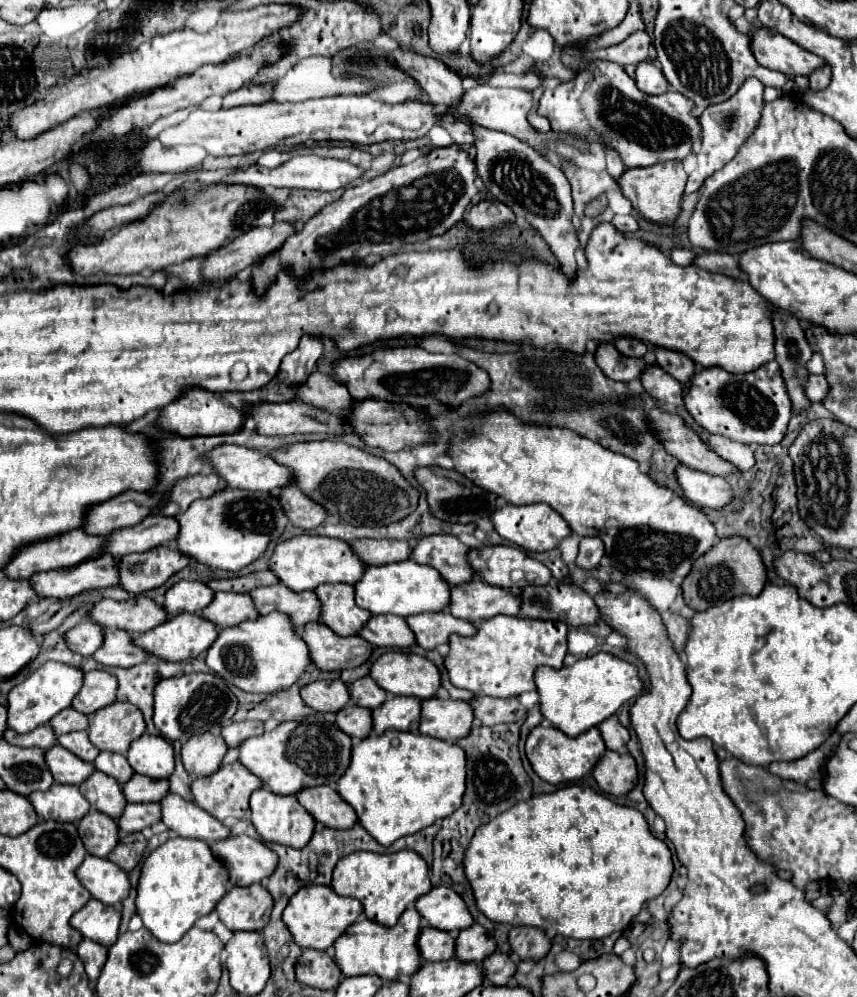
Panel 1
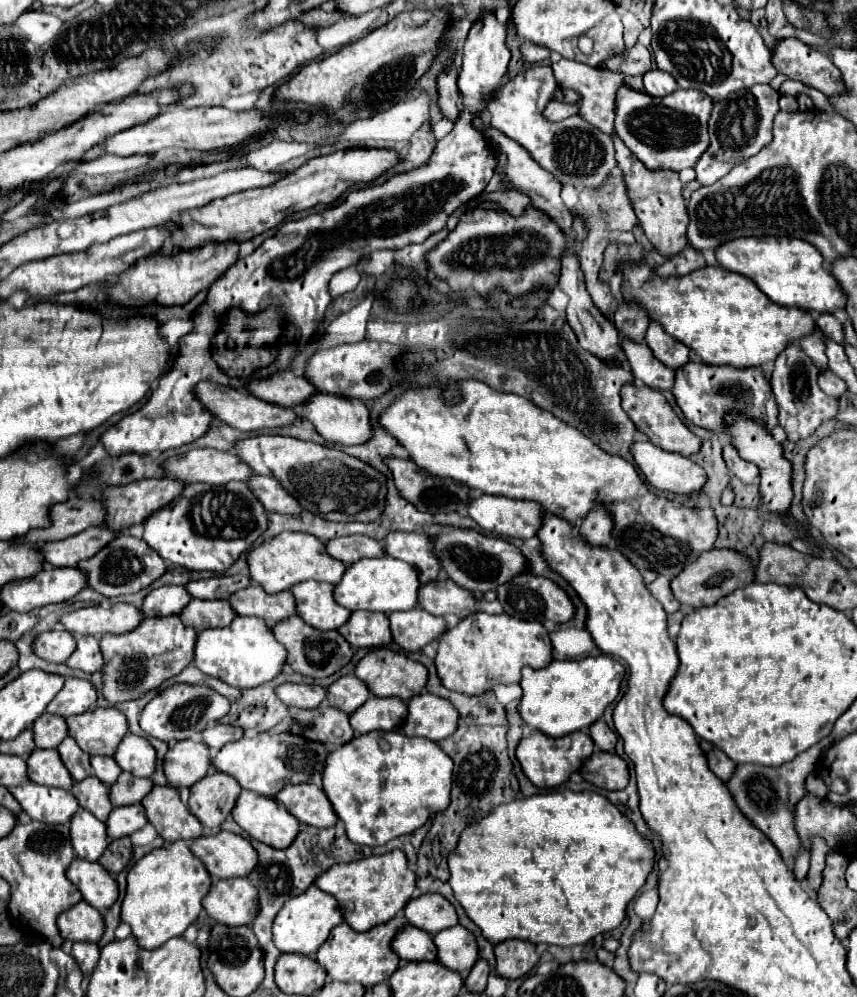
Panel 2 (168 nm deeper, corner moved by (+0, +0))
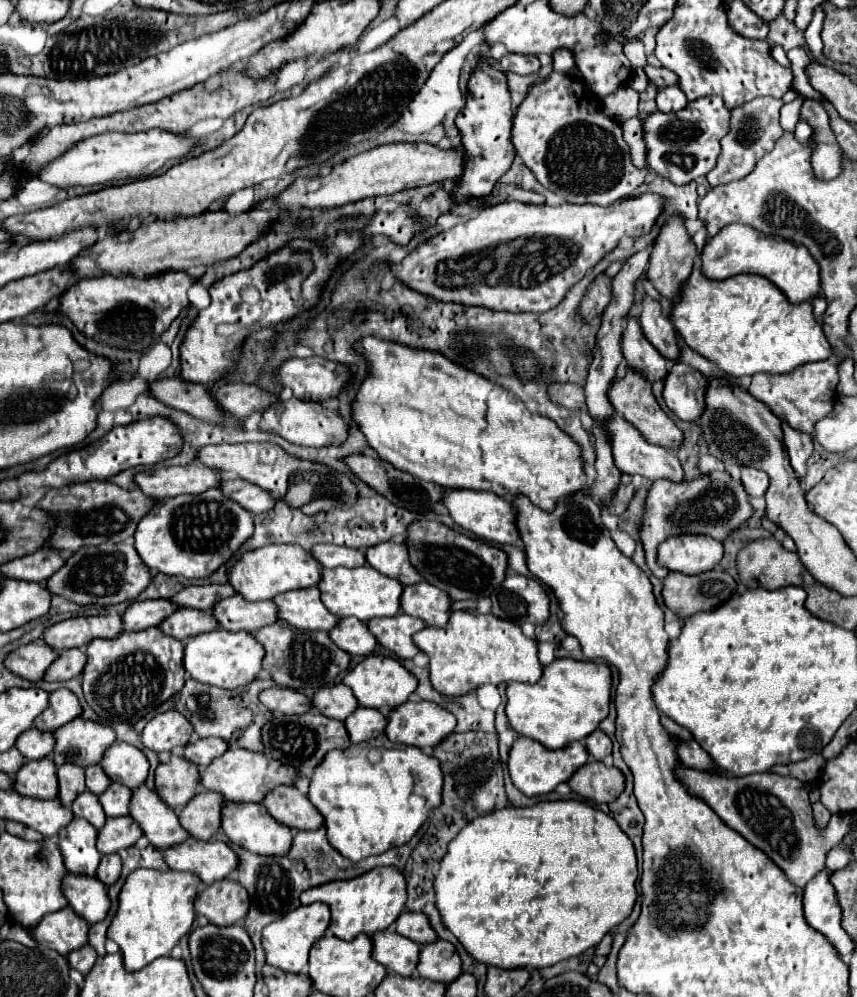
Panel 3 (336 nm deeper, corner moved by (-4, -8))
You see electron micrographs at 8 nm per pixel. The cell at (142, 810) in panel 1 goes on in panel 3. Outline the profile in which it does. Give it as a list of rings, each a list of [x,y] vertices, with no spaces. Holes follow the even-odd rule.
[[[130,815],[108,817],[104,827],[98,831],[96,847],[102,855],[110,855],[110,853],[118,853],[120,849],[132,847],[140,837],[142,837],[142,831]]]

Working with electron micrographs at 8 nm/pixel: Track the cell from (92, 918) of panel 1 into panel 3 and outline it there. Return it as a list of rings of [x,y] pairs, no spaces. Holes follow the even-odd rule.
[[[70,907],[46,915],[36,927],[30,929],[30,937],[48,949],[68,955],[88,943],[88,923],[76,917]]]

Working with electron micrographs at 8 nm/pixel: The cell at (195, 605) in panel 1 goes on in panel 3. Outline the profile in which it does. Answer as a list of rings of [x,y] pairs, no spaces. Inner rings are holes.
[[[168,599],[134,601],[128,605],[128,609],[122,615],[124,631],[140,631],[146,627],[158,627],[160,621],[172,611],[176,611],[176,605],[172,605]]]

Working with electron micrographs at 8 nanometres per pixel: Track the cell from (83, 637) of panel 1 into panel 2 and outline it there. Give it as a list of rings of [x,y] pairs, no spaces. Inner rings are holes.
[[[62,627],[52,629],[48,633],[42,633],[36,639],[34,651],[46,661],[66,663],[68,655],[72,655],[72,651],[76,651],[76,637],[68,635],[68,631],[64,631]]]

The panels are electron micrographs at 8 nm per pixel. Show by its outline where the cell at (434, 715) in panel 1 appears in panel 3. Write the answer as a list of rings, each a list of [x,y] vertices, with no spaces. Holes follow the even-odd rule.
[[[406,701],[404,705],[390,709],[388,725],[384,729],[392,743],[404,743],[412,747],[436,747],[444,735],[452,733],[456,719],[430,701]]]

